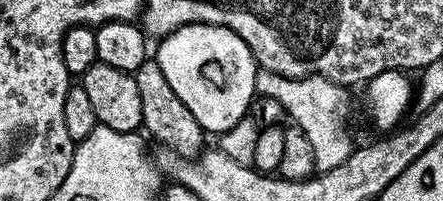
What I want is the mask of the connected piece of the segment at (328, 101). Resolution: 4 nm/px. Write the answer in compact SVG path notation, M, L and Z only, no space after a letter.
M262 70L254 80L254 90L257 95L276 98L283 113L289 119L291 116L296 127L308 134L315 173L336 170L336 166L349 158L352 143L350 144L350 132L346 129L346 119L350 116L350 96L345 87L334 84L323 76L305 76L303 80L290 80L287 76Z

